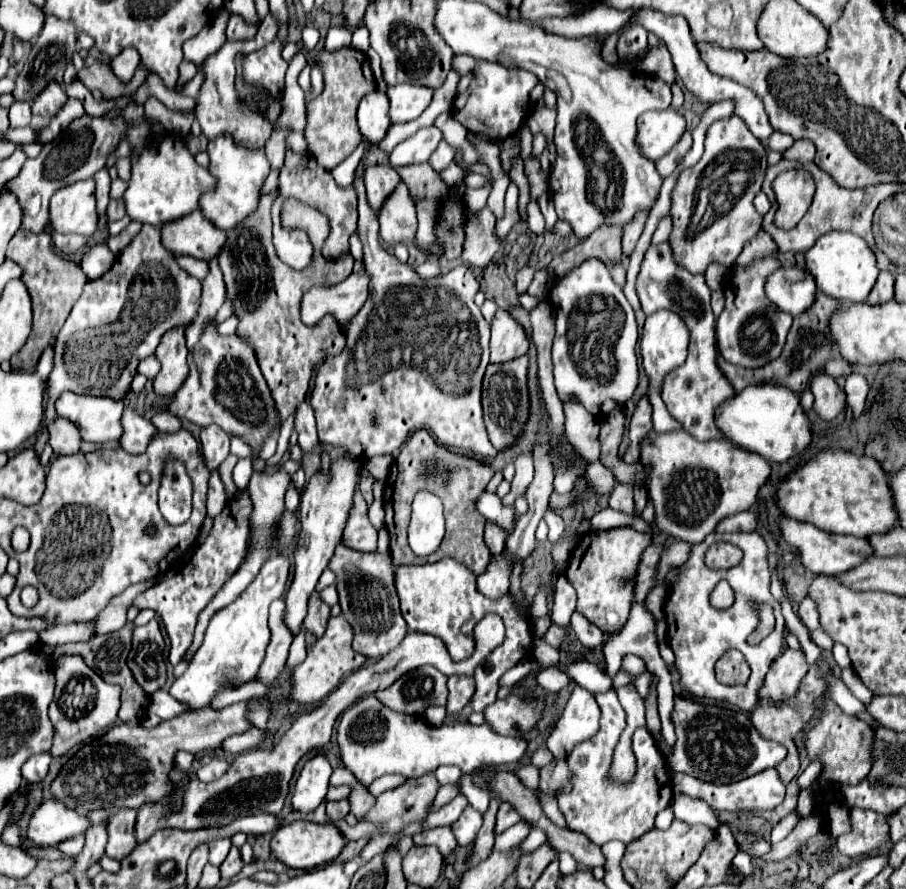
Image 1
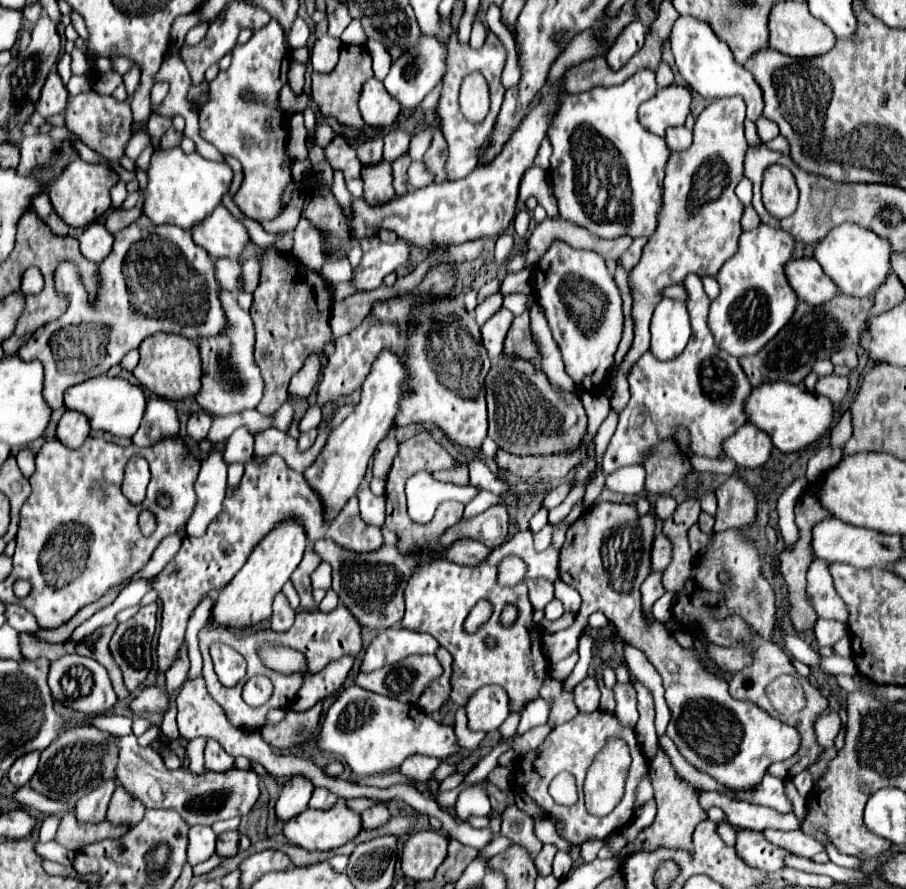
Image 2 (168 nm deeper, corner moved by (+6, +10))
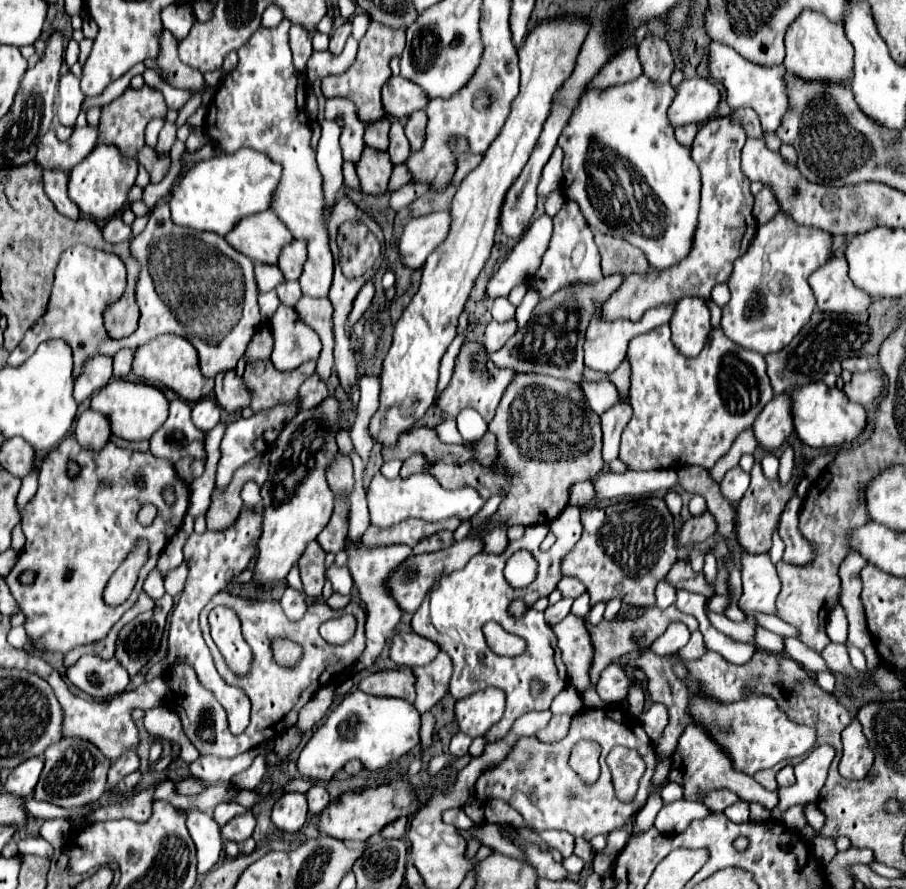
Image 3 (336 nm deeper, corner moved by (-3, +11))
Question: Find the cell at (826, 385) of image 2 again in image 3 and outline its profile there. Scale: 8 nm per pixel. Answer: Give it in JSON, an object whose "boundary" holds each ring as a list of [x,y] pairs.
{"boundary":[[[877,371],[867,373],[855,373],[849,383],[843,385],[843,393],[853,401],[861,405],[871,405],[883,391],[881,375]]]}

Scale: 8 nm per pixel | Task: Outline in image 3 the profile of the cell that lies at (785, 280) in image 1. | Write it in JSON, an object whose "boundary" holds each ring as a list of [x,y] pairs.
{"boundary":[[[831,257],[809,277],[809,285],[821,311],[859,313],[871,305],[871,297],[849,279],[847,261],[843,257]]]}

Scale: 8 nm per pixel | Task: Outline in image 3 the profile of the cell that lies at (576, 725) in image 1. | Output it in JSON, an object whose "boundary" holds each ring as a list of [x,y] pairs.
{"boundary":[[[609,665],[603,673],[601,679],[597,683],[597,693],[601,697],[603,703],[617,703],[619,699],[623,699],[627,695],[627,687],[629,687],[629,677],[625,675],[621,665]]]}

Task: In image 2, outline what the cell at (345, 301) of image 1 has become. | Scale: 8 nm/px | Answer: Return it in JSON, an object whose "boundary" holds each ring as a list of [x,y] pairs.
{"boundary":[[[396,238],[396,242],[380,242],[376,248],[364,254],[360,268],[354,272],[354,286],[360,290],[374,290],[382,284],[386,274],[396,272],[410,258],[412,244]]]}

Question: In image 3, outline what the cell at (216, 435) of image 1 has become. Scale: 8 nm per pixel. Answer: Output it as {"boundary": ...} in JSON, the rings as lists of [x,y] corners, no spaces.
{"boundary":[[[201,399],[193,407],[193,425],[203,433],[211,431],[221,421],[221,407],[211,399]]]}

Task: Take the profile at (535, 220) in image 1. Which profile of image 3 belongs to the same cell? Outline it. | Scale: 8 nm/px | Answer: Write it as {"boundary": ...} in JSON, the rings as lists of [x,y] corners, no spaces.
{"boundary":[[[556,146],[551,159],[547,161],[543,167],[539,187],[537,187],[537,195],[539,197],[547,197],[551,191],[561,187],[561,179],[563,179],[563,150]]]}

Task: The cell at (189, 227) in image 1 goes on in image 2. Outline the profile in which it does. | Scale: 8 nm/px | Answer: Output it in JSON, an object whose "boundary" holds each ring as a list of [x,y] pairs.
{"boundary":[[[218,206],[212,216],[208,216],[202,224],[194,226],[192,230],[194,242],[212,256],[212,258],[232,258],[238,260],[242,248],[250,244],[248,228],[230,214],[226,206]]]}

